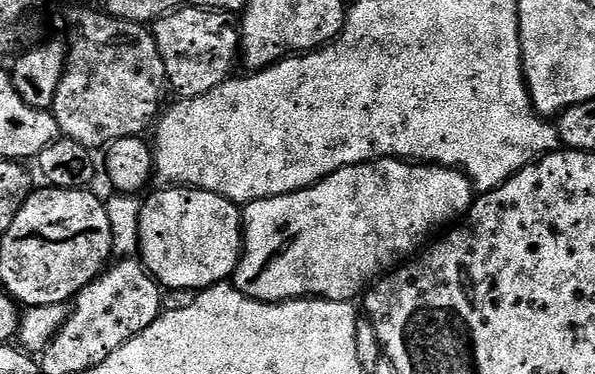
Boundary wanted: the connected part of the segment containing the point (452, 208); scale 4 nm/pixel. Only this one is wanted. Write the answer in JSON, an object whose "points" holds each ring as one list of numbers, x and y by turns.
{"points":[[395,157,348,165,306,189,261,198,244,206,241,261,231,283,252,301,280,303,324,299,352,302,353,297,360,298,382,275,408,262,434,236,432,233,436,229,444,230,464,218,474,200,473,184,459,169,410,163]]}

